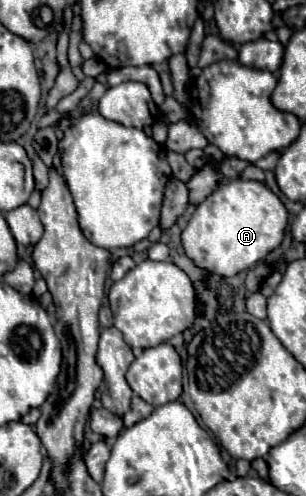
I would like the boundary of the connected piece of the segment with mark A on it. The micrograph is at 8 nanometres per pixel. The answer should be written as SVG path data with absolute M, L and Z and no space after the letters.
M229 180L211 196L207 196L193 212L183 230L185 254L199 266L221 276L235 276L241 270L255 266L275 250L287 226L287 208L263 182Z

